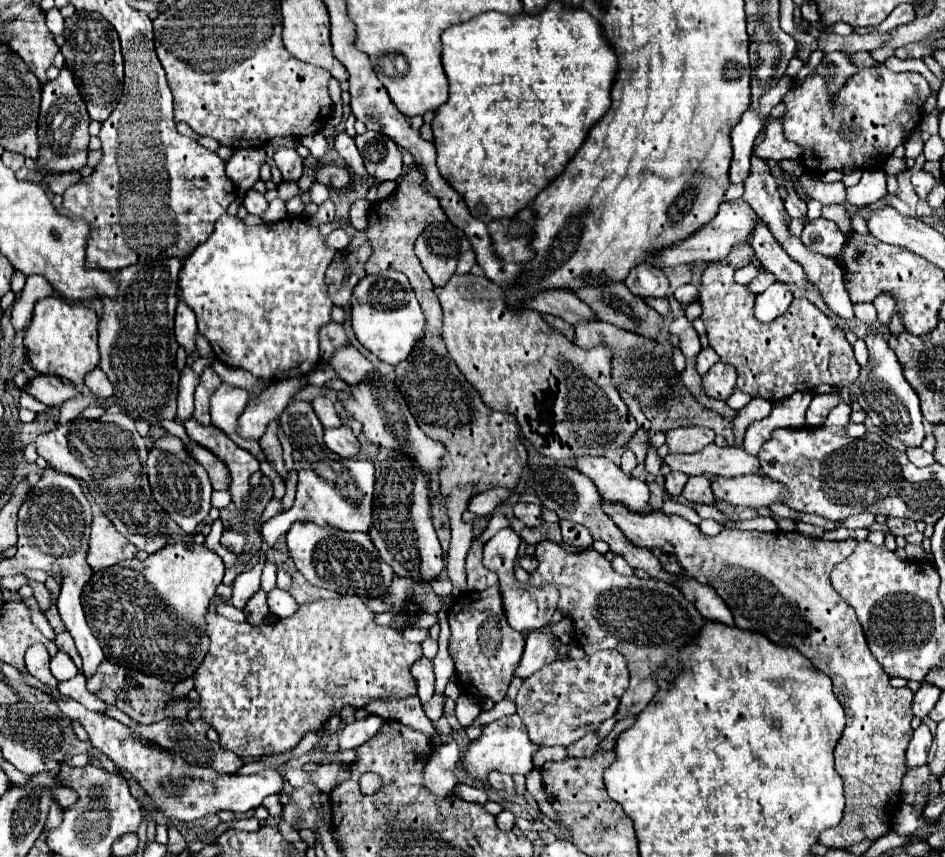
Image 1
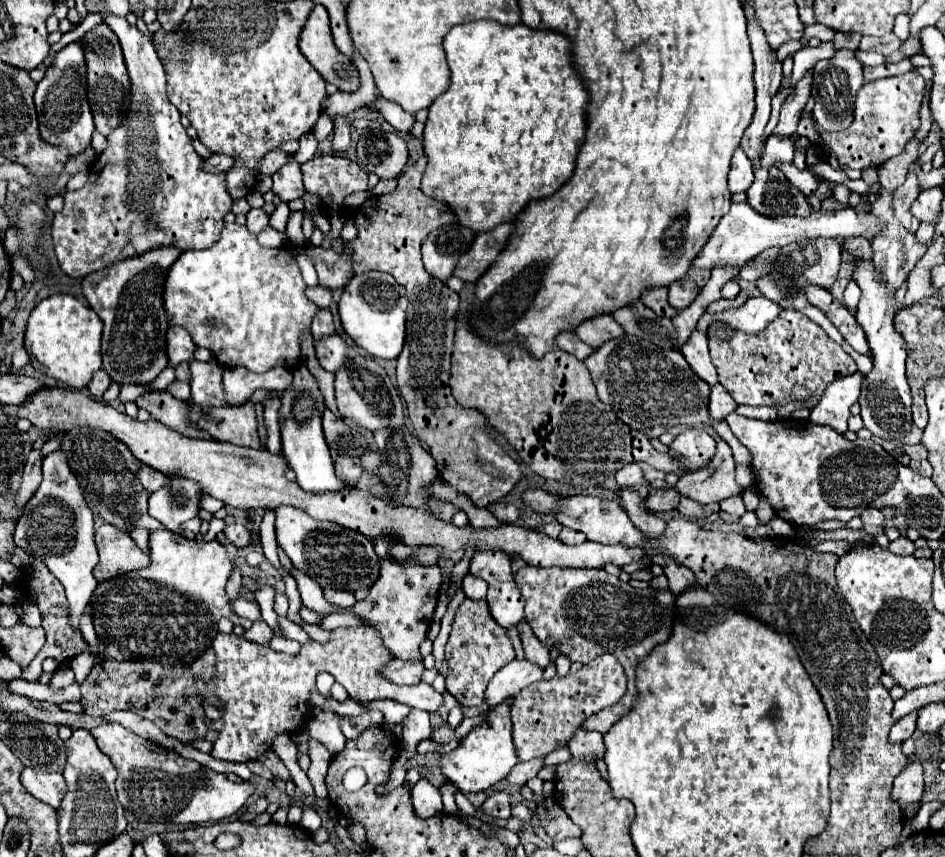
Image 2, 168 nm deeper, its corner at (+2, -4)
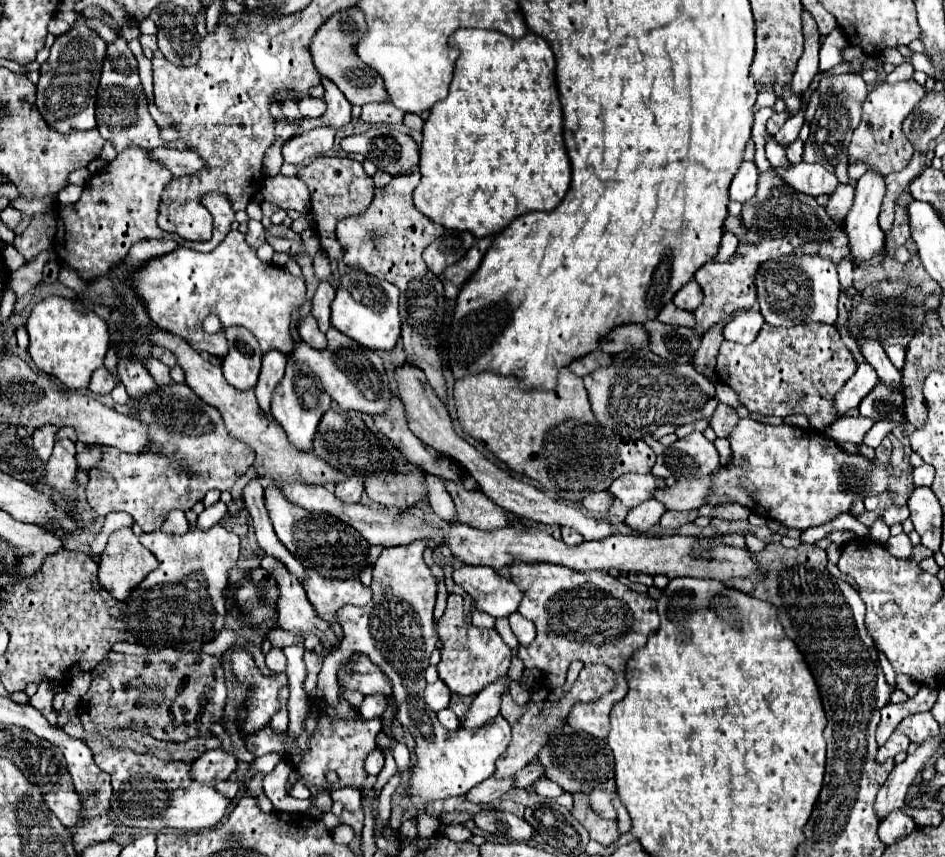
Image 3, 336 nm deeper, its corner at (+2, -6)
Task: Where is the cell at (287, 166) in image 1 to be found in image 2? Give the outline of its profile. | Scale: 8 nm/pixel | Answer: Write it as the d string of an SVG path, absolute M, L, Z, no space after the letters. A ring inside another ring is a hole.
M289 157L289 161L273 175L273 191L285 203L289 203L291 199L297 199L305 193L299 163L293 157Z

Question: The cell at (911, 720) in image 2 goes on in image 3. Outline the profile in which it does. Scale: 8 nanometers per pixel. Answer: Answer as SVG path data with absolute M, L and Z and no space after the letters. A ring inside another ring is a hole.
M895 731L895 733L891 735L891 739L889 739L883 747L879 747L875 759L877 759L877 763L883 763L883 761L895 757L895 755L901 753L901 751L907 751L907 747L909 747L909 739L907 739L903 733Z

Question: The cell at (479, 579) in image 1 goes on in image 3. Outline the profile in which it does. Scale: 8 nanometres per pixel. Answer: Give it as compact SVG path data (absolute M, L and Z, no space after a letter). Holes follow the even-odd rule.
M473 603L473 625L475 627L487 627L487 629L493 629L495 627L495 619L491 617L491 615L485 615L485 613L481 613L481 611L477 611L475 609L475 603Z

